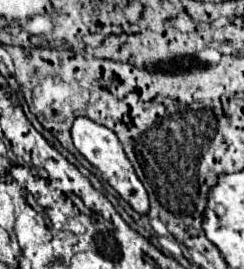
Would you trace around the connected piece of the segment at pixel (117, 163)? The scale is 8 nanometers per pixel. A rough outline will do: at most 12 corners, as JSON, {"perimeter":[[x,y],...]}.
{"perimeter":[[75,118],[75,148],[139,214],[149,200],[115,132]]}

